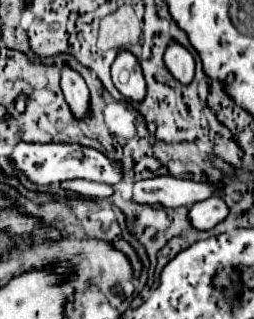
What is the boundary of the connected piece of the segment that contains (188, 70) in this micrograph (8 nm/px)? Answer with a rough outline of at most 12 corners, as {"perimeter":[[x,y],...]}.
{"perimeter":[[172,40],[164,62],[182,84],[194,78],[194,56]]}

